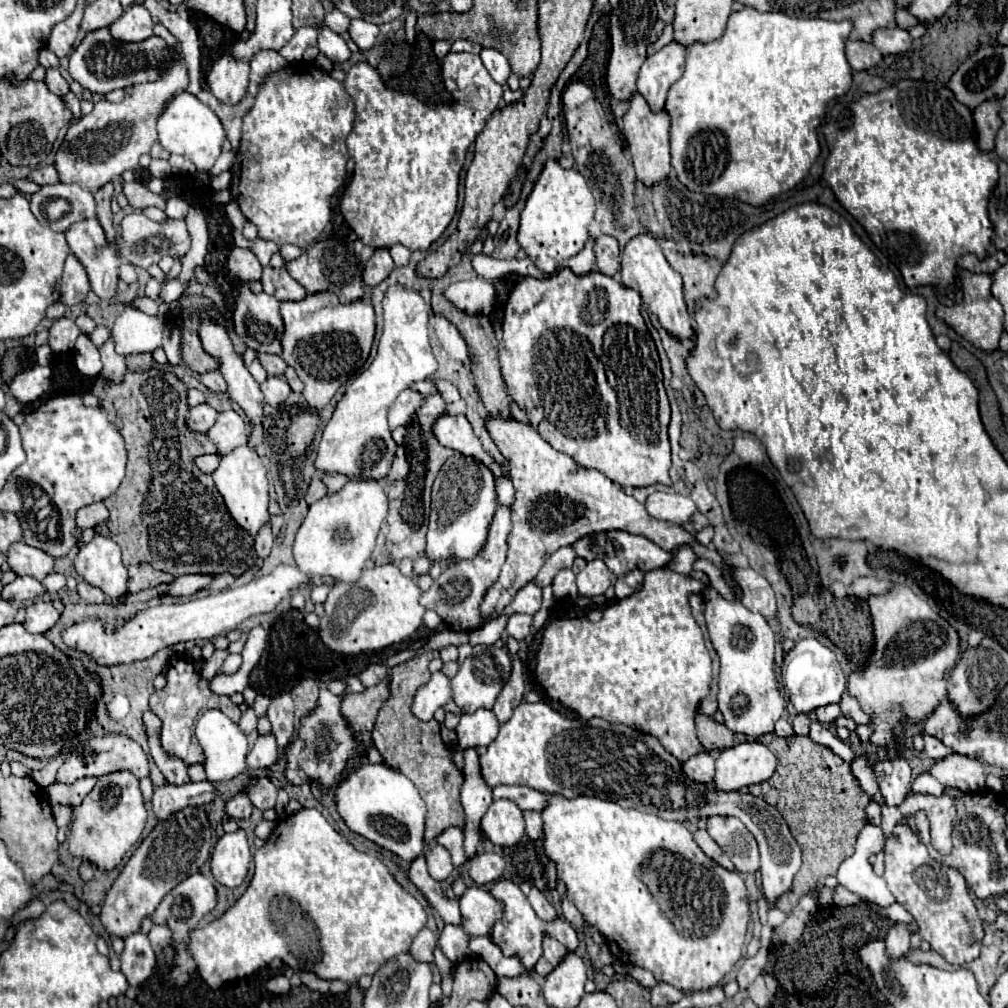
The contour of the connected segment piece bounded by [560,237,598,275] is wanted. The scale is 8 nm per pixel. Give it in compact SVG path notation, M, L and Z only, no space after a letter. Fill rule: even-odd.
M590 237L590 239L586 241L586 247L584 247L576 257L564 261L564 265L560 265L560 269L562 269L562 267L570 267L576 275L588 275L588 273L592 273L592 271L598 271L596 255L594 255L594 243L596 243L596 239Z

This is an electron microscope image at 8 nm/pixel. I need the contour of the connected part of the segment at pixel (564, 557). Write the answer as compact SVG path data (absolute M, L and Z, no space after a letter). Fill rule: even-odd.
M572 547L560 548L546 560L542 571L540 571L540 575L534 581L542 588L552 584L554 577L560 569L571 568L576 557L577 554Z

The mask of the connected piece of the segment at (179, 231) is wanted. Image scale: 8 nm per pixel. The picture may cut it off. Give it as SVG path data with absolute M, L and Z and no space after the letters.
M134 211L126 215L116 227L116 245L122 259L132 263L134 267L148 269L152 263L158 263L164 255L186 255L186 251L190 249L190 237L182 219L168 219L164 223L156 223L150 221L142 211Z

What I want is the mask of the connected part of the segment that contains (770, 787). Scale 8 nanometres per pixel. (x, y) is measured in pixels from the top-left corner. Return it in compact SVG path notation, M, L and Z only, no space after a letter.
M768 733L768 735L764 735L764 745L776 755L778 767L768 781L764 781L760 785L750 785L748 791L754 797L768 801L770 805L774 805L782 813L792 835L796 837L798 845L802 847L802 867L800 867L798 875L794 877L792 891L782 895L782 899L776 903L778 909L792 911L796 907L796 903L818 883L818 877L836 875L840 863L854 853L856 837L858 837L860 829L868 823L866 821L866 807L870 803L870 797L860 789L858 781L850 773L850 765L844 759L840 759L838 755L834 755L832 749L828 749L820 743L814 743L808 735L792 735L786 739L780 739L778 735Z

